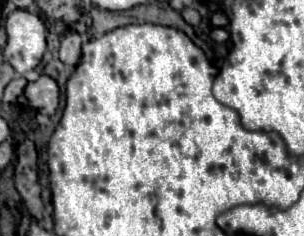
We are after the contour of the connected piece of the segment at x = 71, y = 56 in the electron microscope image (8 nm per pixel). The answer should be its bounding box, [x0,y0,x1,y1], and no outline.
[59,30,81,68]

